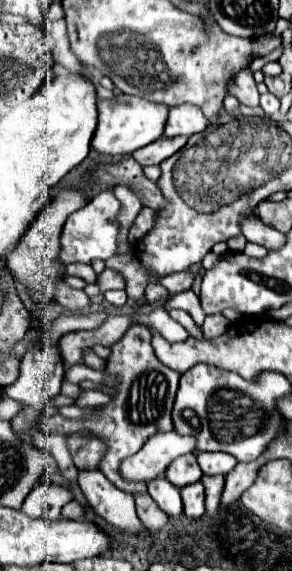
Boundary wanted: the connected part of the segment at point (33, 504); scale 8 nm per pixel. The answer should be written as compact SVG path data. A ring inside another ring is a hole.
M53 482L37 484L23 502L23 512L31 518L59 518L63 504L73 500L73 492L67 486L59 486Z

